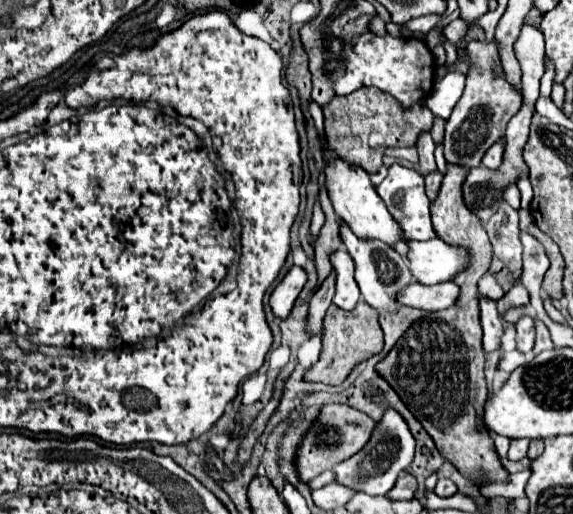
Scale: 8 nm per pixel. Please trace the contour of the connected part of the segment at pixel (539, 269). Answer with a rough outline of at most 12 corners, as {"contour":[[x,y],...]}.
{"contour":[[521,233],[523,271],[529,304],[547,325],[541,283],[549,269],[543,245]]}

